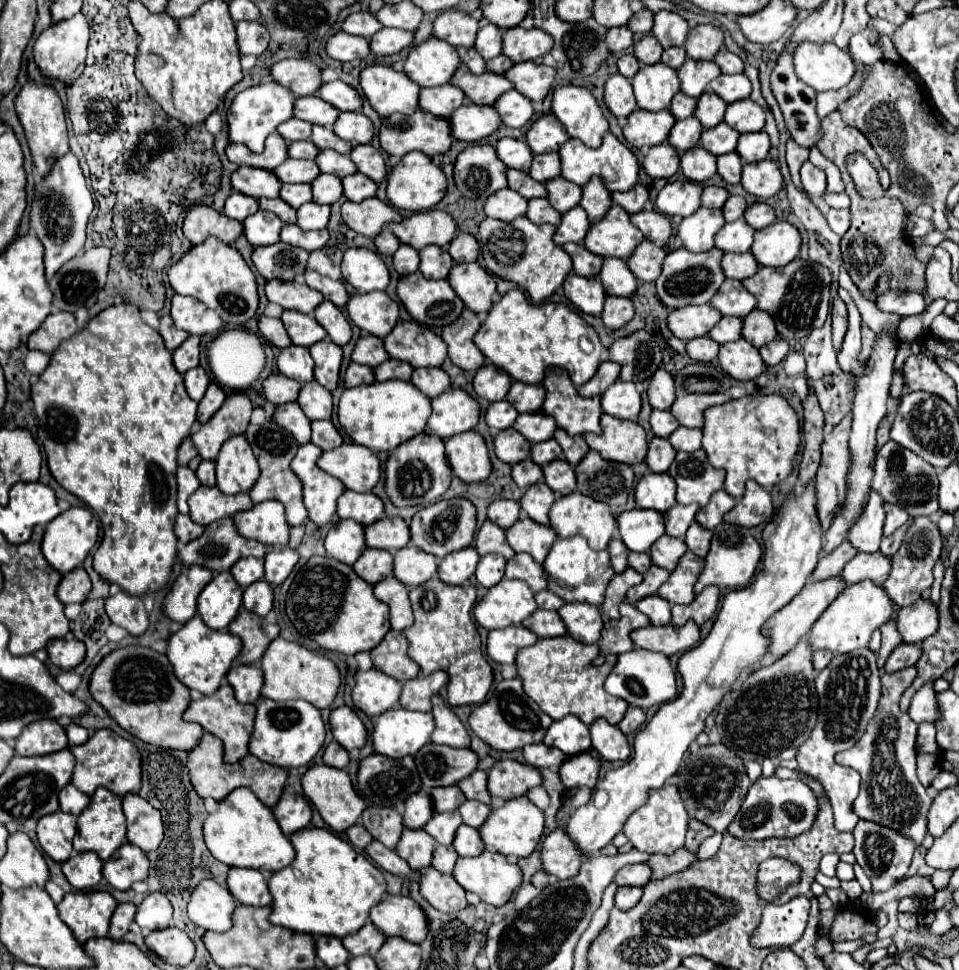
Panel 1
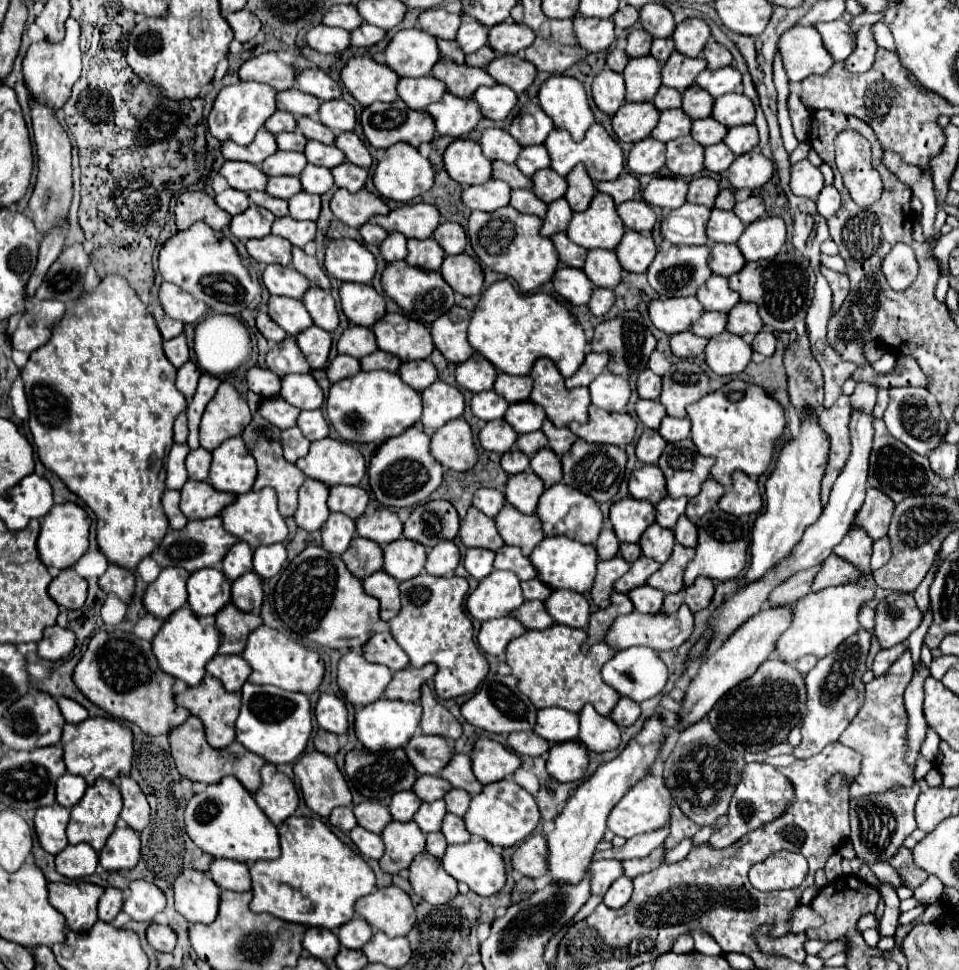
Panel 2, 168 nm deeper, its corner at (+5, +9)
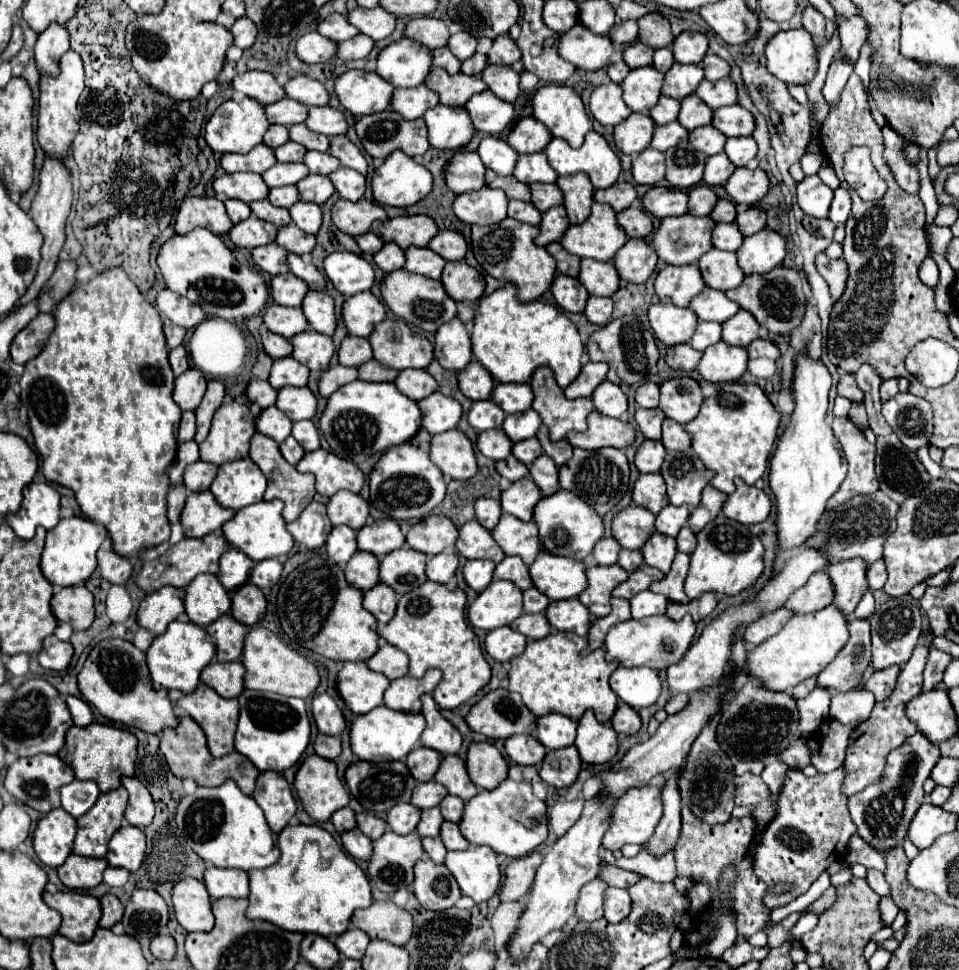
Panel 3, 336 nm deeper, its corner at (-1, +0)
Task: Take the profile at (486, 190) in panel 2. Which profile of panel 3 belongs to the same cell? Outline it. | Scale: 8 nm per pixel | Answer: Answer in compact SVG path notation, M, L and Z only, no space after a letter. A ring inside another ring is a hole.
M482 187L456 197L454 213L460 221L470 225L494 225L508 217L508 197L502 189Z

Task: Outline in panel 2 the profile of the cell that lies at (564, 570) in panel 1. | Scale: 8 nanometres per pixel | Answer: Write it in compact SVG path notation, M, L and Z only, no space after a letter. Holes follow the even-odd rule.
M552 536L544 538L530 554L530 562L538 572L538 578L544 580L552 590L572 590L586 594L592 588L592 580L596 576L596 548L592 544L580 544L566 536Z

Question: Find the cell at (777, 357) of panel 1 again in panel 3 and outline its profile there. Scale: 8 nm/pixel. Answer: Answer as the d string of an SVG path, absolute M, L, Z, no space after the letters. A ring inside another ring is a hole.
M756 339L756 341L752 341L748 345L748 355L750 355L750 359L768 357L768 359L776 361L780 357L780 351L778 351L778 347L772 341L768 341L768 339Z

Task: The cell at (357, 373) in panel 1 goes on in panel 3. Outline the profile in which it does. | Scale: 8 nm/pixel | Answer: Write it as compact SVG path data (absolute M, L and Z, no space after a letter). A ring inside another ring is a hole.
M336 365L336 367L330 367L322 373L322 379L318 383L320 387L320 395L322 397L330 397L336 389L340 389L342 385L350 383L358 379L358 369L356 367L342 367L342 365Z

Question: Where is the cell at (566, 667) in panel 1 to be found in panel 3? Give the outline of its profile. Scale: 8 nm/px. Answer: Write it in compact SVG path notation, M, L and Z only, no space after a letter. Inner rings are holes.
M570 631L550 633L540 641L528 643L524 653L510 661L508 691L520 693L524 705L538 717L556 711L578 721L586 709L592 709L598 721L610 721L618 707L618 697L612 693L608 679L618 663L606 661L604 649L596 649L590 655L582 655L582 649L586 649L586 637Z

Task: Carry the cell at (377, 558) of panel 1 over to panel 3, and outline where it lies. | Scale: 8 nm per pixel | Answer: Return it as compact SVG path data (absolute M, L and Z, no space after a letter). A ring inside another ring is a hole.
M356 551L344 569L346 581L362 591L368 591L378 583L378 569L380 569L378 557L366 551Z

